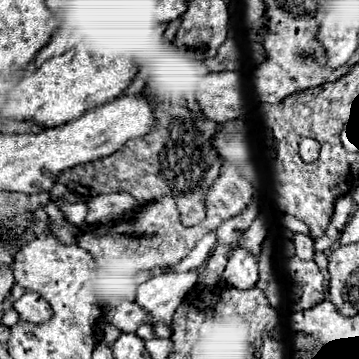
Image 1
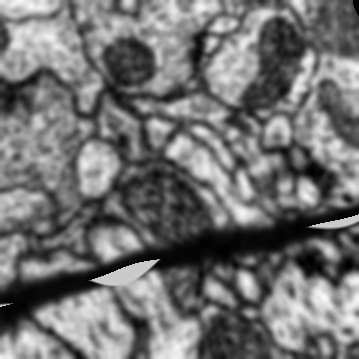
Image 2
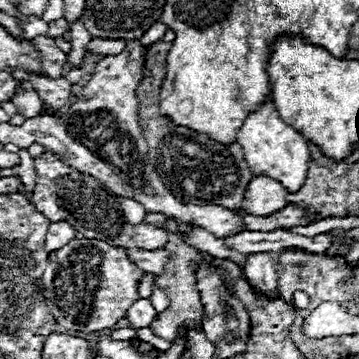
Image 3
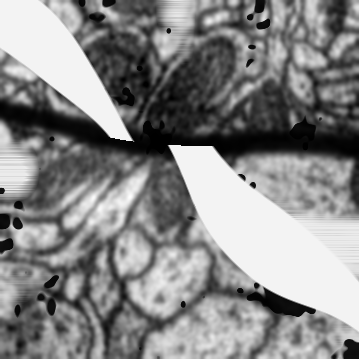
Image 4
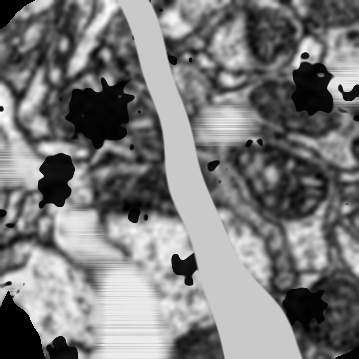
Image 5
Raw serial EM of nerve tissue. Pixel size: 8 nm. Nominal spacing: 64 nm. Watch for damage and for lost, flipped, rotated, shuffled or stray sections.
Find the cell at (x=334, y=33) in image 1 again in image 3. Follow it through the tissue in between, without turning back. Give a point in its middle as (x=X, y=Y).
(x=330, y=317)

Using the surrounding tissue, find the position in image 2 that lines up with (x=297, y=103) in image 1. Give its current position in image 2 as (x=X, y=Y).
(x=84, y=18)

